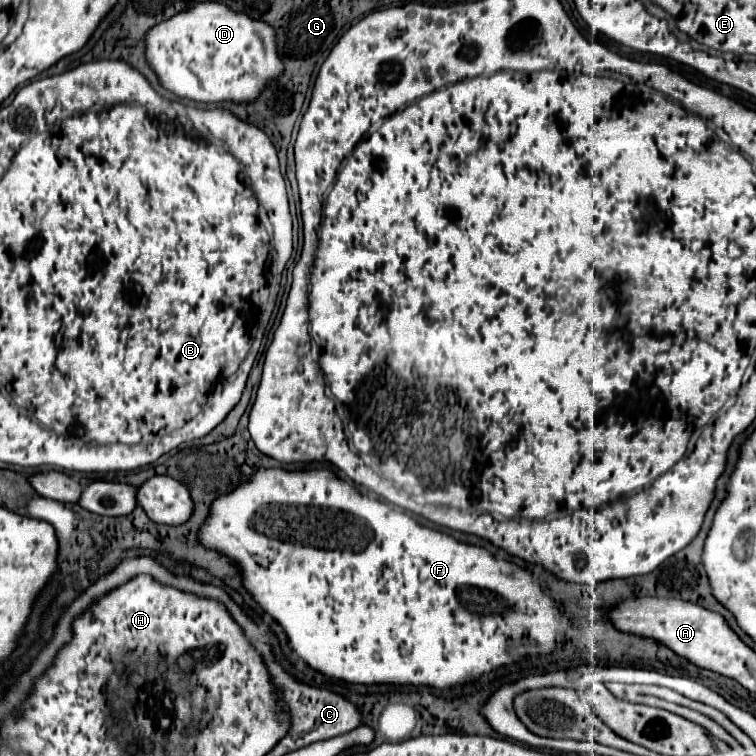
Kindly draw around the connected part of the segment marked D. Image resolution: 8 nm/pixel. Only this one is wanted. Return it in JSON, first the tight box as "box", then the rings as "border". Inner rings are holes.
{"box":[146,2,282,102],"border":[[[218,2],[194,4],[190,10],[176,14],[174,18],[154,26],[146,34],[146,60],[160,76],[164,88],[174,92],[178,98],[190,98],[196,102],[252,102],[264,90],[264,86],[282,74],[282,60],[274,46],[274,28],[264,22],[254,22],[246,14],[234,14],[228,6]]]}

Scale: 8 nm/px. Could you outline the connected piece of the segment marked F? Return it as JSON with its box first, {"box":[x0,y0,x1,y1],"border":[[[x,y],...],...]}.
{"box":[200,462,570,688],"border":[[[326,462],[320,468],[305,466],[299,471],[258,470],[258,474],[254,474],[254,478],[246,482],[246,486],[238,486],[232,494],[214,500],[210,508],[210,516],[200,530],[200,542],[206,548],[214,548],[236,560],[236,564],[240,566],[244,586],[254,596],[254,600],[272,618],[280,622],[280,626],[284,628],[290,640],[292,650],[298,654],[300,660],[310,664],[314,670],[320,670],[332,678],[346,682],[358,682],[358,684],[390,682],[390,684],[424,684],[434,688],[450,688],[454,684],[476,680],[480,674],[516,662],[522,656],[548,654],[558,648],[566,630],[570,628],[570,622],[558,610],[554,598],[534,580],[534,576],[528,570],[518,568],[516,564],[506,560],[496,560],[492,554],[488,554],[482,548],[460,544],[444,532],[426,528],[421,521],[430,522],[430,520],[426,520],[424,516],[420,516],[419,524],[419,516],[412,510],[404,510],[400,506],[390,504],[388,500],[376,496],[372,490],[368,490],[362,484],[352,482],[351,485],[358,492],[348,484],[345,480],[338,480],[337,475]]]}

